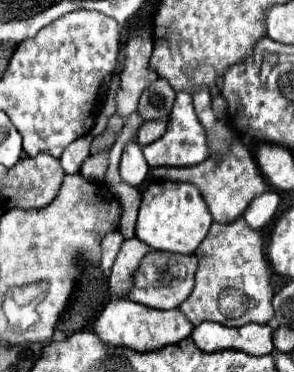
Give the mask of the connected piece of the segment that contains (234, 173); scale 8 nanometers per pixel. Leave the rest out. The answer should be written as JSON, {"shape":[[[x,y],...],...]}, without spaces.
{"shape":[[[239,139],[231,145],[229,153],[221,163],[215,163],[215,159],[205,159],[203,163],[193,167],[157,167],[157,169],[151,169],[149,175],[153,179],[157,177],[157,179],[169,179],[169,181],[189,181],[197,185],[201,195],[205,197],[205,203],[209,207],[209,213],[213,215],[213,221],[217,223],[230,223],[239,218],[249,205],[249,201],[267,189],[265,179],[255,163],[255,157]]]}

